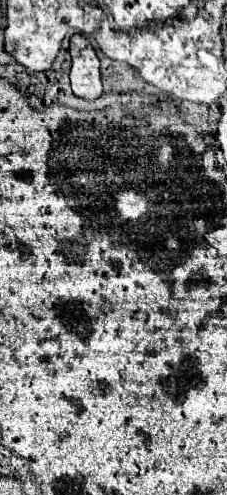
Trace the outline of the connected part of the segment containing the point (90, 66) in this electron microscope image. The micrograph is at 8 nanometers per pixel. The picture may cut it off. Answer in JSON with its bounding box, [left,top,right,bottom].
[70,33,102,99]

